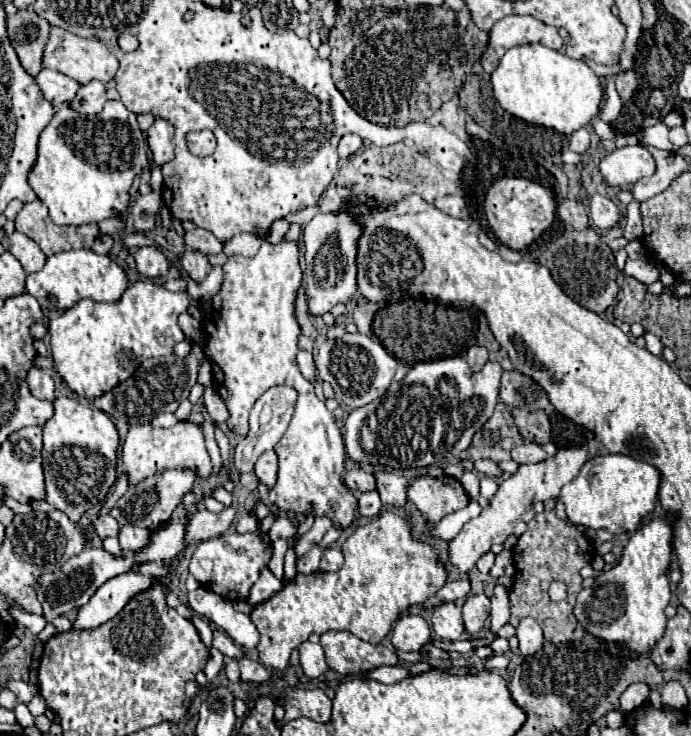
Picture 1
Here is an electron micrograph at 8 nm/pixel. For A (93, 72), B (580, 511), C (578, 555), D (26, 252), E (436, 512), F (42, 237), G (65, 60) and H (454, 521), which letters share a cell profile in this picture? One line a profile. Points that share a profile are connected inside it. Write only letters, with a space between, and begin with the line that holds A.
A G
B
C
D
E
F
H

